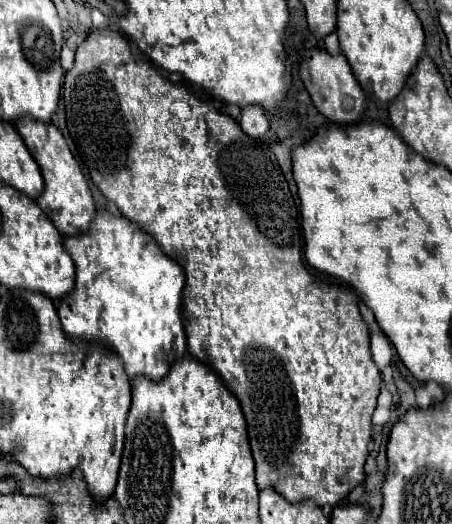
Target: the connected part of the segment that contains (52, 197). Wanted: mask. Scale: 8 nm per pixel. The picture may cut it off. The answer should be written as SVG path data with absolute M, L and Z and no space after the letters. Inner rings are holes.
M16 121L16 129L22 135L28 151L40 165L40 171L44 177L44 191L40 193L40 197L36 197L36 203L40 205L40 209L46 211L48 219L56 225L56 229L64 237L86 233L90 227L90 221L94 219L94 211L96 211L94 199L92 199L88 181L82 175L78 161L70 153L60 129L56 129L54 123L40 125L40 121Z

